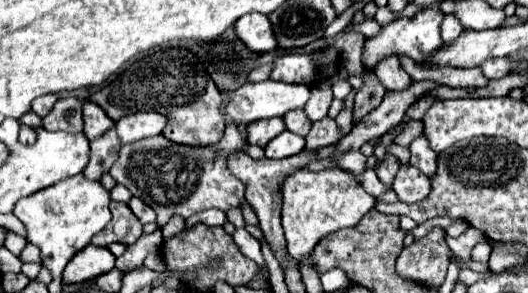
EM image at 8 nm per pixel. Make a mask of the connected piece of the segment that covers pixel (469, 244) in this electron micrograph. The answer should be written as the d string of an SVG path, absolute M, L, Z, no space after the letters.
M470 226L457 238L451 238L446 234L445 240L455 255L461 259L469 260L473 247L481 240L485 240L485 236L478 229Z

